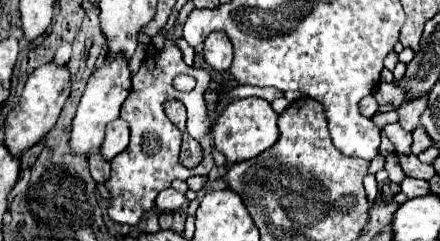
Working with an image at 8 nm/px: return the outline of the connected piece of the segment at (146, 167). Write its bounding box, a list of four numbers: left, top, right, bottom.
[105,35,213,225]

